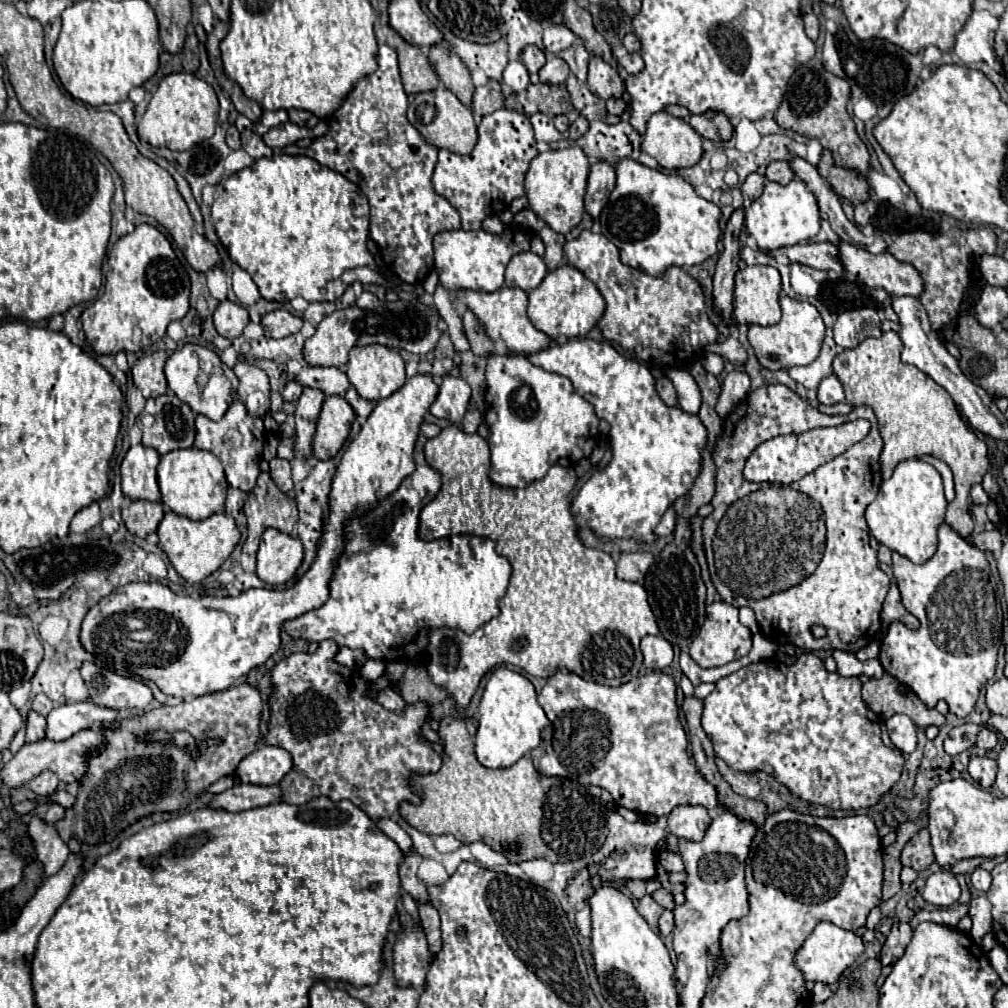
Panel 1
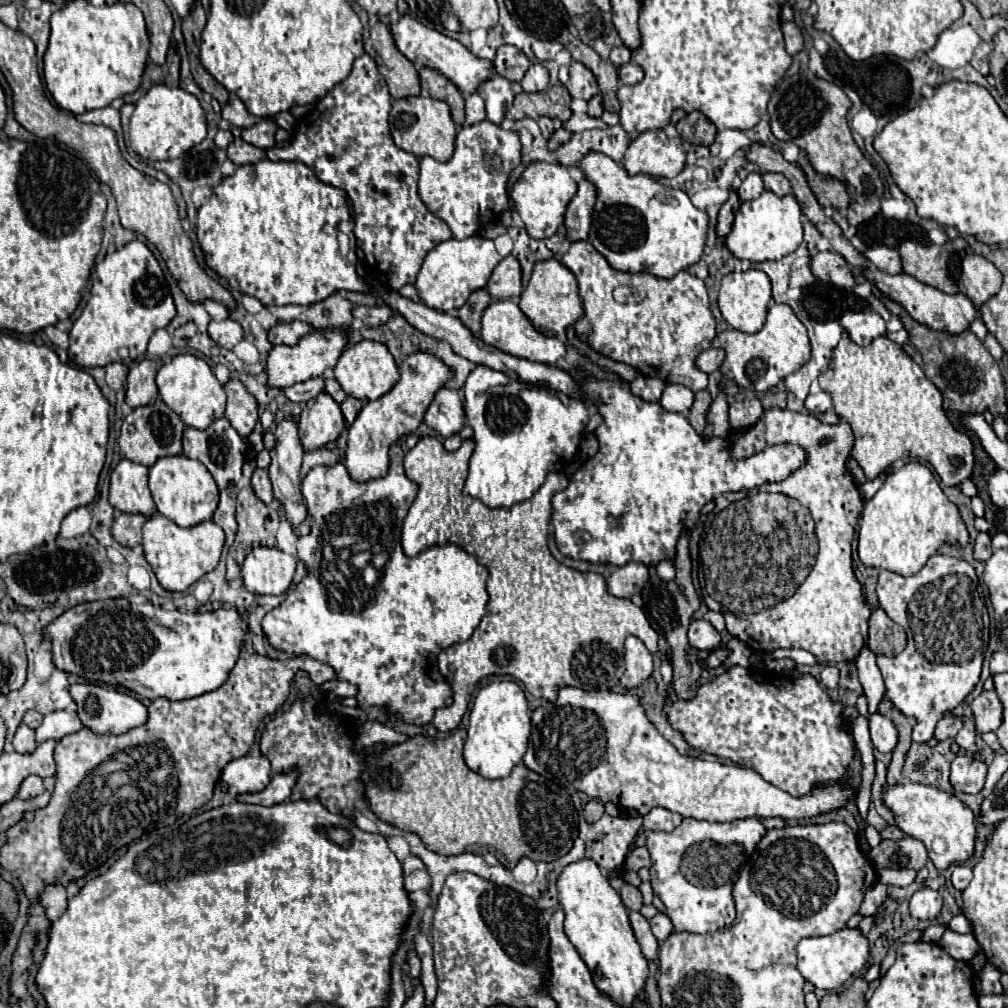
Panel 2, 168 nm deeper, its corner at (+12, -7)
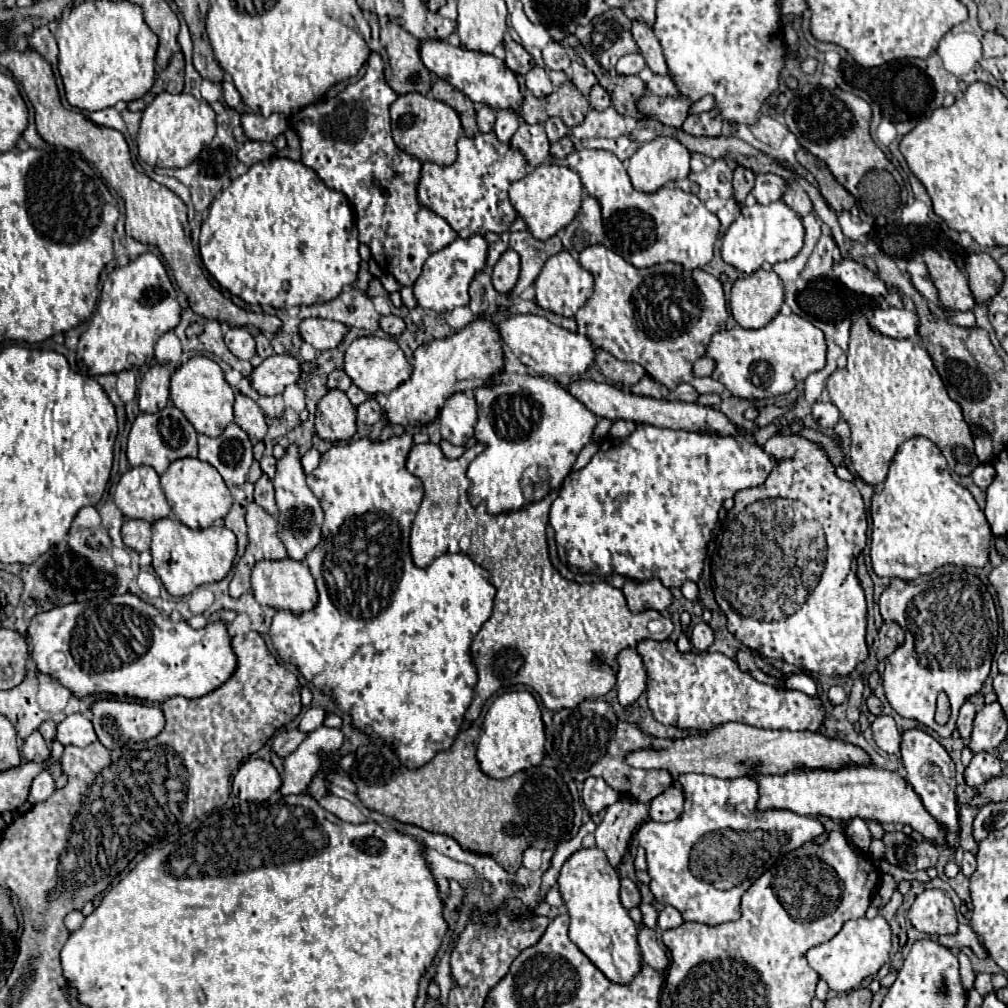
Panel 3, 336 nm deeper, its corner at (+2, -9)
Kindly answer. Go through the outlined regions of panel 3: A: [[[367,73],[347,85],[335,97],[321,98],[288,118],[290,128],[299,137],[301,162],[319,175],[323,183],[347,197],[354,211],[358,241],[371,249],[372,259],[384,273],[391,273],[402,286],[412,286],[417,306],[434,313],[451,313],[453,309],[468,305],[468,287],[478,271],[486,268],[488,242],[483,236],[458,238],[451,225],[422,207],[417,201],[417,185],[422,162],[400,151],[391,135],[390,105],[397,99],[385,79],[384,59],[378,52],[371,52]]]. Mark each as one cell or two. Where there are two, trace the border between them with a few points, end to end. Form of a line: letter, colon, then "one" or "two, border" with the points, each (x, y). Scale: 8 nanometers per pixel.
A: two, border (458, 238), (433, 252), (424, 261), (421, 271), (412, 285)

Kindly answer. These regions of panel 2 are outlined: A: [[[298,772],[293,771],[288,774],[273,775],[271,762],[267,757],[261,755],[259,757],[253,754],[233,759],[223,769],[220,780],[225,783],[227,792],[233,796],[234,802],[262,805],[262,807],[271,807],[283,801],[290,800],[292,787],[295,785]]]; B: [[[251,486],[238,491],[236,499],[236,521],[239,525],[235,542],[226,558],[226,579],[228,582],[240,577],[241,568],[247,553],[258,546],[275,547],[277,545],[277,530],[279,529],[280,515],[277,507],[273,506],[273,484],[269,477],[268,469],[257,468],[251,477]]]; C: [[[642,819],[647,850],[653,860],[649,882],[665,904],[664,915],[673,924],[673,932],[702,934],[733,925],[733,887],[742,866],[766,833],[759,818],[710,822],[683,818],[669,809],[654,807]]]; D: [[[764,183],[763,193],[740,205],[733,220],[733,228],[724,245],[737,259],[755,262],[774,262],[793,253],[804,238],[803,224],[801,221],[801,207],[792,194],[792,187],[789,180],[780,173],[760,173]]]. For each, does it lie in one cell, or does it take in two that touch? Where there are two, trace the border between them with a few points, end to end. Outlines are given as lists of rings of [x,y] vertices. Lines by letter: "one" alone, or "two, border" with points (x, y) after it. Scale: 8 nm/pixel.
A: two, border (273, 775), (261, 790), (237, 794), (233, 797)
B: two, border (251, 485), (254, 492), (266, 504), (272, 505)
C: two, border (683, 818), (671, 832), (646, 832)
D: two, border (765, 190), (768, 189), (780, 195), (791, 194)

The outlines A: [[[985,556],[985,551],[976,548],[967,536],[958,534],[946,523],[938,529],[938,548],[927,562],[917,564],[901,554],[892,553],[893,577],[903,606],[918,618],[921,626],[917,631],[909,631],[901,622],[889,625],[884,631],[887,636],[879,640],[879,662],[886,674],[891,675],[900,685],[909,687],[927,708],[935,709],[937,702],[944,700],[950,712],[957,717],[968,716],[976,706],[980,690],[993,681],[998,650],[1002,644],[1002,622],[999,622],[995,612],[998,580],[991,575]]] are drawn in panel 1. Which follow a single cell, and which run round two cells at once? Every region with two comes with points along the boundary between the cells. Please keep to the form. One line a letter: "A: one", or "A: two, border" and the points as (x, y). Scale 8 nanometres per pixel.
A: one

